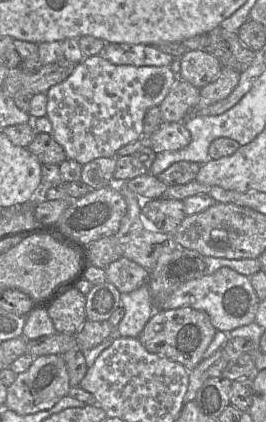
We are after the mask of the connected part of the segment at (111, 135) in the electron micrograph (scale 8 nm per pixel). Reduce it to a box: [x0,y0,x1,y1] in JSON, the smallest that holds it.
[46,55,178,165]

